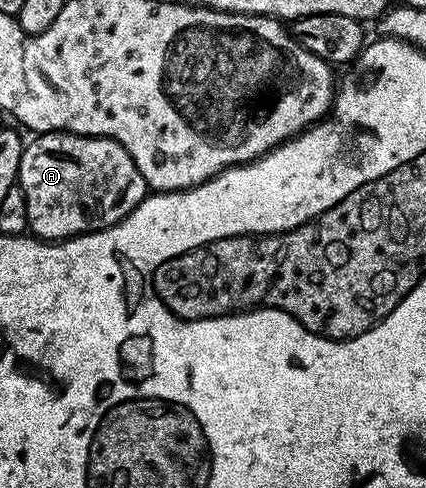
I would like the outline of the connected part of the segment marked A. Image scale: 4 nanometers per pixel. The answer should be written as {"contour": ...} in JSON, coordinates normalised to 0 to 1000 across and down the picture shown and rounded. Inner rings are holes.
{"contour":[[[106,268],[80,279],[75,293],[66,291],[54,305],[54,320],[45,332],[45,363],[40,381],[56,395],[59,412],[66,420],[66,457],[70,480],[113,494],[136,494],[143,490],[169,490],[174,482],[197,482],[211,473],[242,473],[251,465],[275,461],[300,441],[312,428],[322,428],[322,420],[350,398],[350,385],[340,363],[331,363],[331,346],[322,346],[322,338],[312,330],[312,322],[303,322],[303,314],[293,314],[293,305],[275,289],[225,281],[221,277],[174,277],[160,268]]]}

